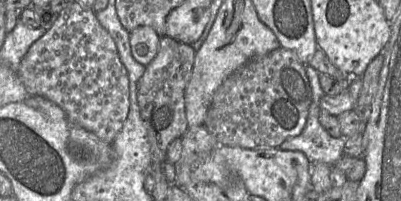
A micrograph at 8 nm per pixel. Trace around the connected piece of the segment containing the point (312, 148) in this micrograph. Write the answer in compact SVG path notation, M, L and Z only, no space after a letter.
M306 65L306 74L312 89L306 125L298 136L283 142L279 149L303 152L312 166L322 162L332 167L344 156L343 149L349 137L334 138L320 124L320 101L325 95L320 85L320 73Z

